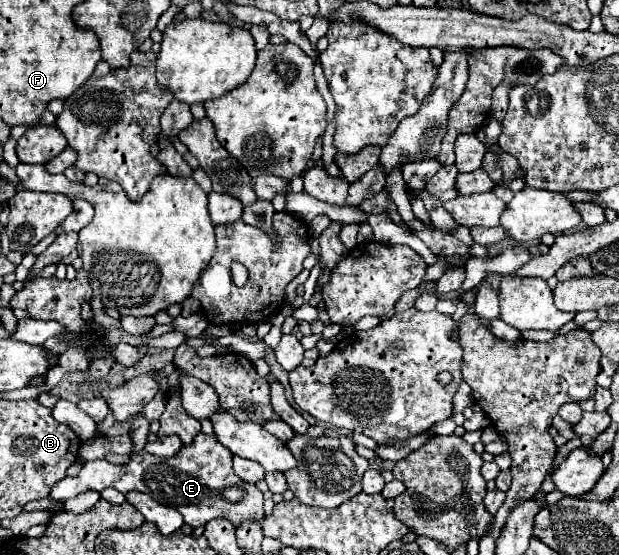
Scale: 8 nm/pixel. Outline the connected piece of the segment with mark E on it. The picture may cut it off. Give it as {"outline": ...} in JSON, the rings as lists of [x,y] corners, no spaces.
{"outline":[[[199,433],[193,443],[183,445],[173,457],[155,457],[141,449],[133,453],[125,465],[113,465],[107,459],[87,461],[83,463],[83,469],[77,477],[65,477],[53,487],[49,497],[53,501],[67,501],[69,497],[75,497],[83,491],[103,491],[107,487],[113,487],[121,493],[153,493],[157,503],[177,509],[191,527],[205,525],[207,521],[221,515],[227,515],[235,527],[253,517],[263,519],[263,493],[255,485],[237,479],[231,465],[231,451],[217,443],[213,435],[205,433]]]}

